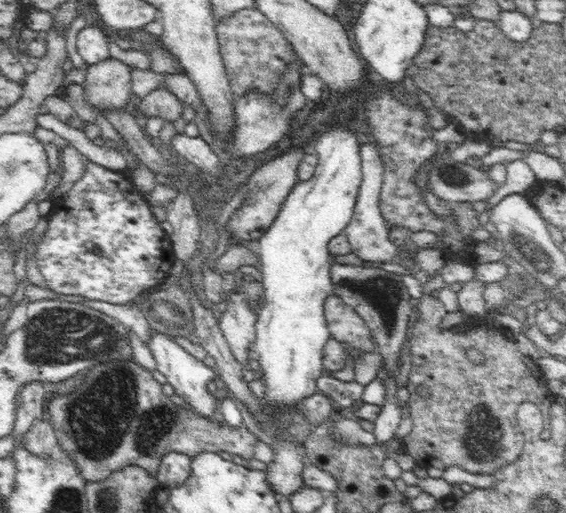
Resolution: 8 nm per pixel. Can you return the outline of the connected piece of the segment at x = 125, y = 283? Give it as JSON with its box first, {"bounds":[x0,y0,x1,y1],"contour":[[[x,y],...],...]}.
{"bounds":[36,158,175,305],"contour":[[[84,158],[86,170],[82,177],[77,180],[72,189],[59,200],[53,200],[51,213],[47,215],[48,228],[44,236],[37,243],[36,263],[39,271],[42,273],[45,284],[52,289],[53,292],[62,293],[65,295],[81,295],[86,299],[95,299],[95,301],[107,301],[113,305],[125,305],[135,297],[146,290],[152,289],[160,285],[164,277],[172,271],[175,257],[170,244],[170,236],[161,228],[160,222],[151,212],[150,204],[144,199],[144,196],[136,189],[129,177],[121,174],[119,171],[109,170],[101,165],[95,164]]]}

